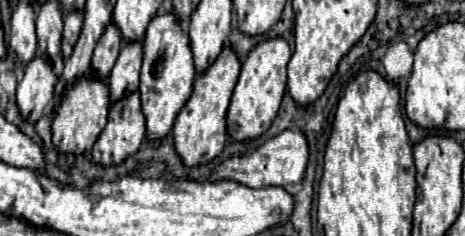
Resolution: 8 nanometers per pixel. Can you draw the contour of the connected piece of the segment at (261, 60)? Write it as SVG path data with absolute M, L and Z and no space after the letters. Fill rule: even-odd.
M282 36L264 40L250 50L248 58L242 62L242 70L228 108L228 132L234 140L258 138L268 130L278 114L282 96L286 92L286 66L290 62L290 56L290 46Z

